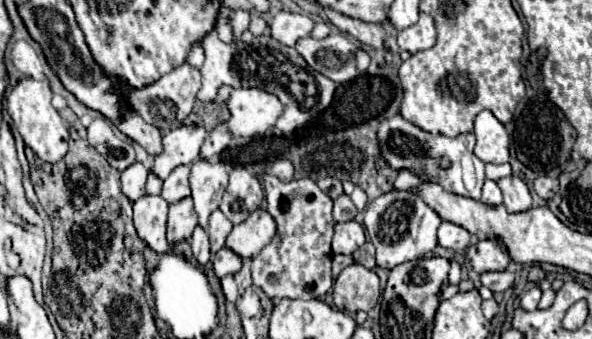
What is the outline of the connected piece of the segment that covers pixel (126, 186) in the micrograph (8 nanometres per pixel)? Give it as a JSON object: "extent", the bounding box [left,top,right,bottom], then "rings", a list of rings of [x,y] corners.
{"extent":[120,162,148,202],"rings":[[[134,162],[122,172],[122,178],[120,178],[122,192],[130,202],[136,202],[146,194],[146,176],[148,176],[148,168],[140,162]]]}

